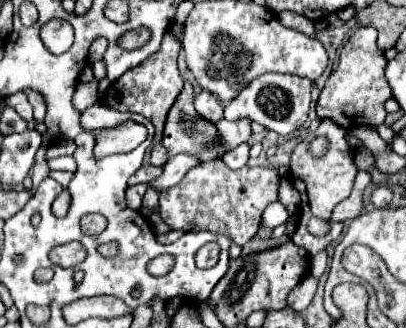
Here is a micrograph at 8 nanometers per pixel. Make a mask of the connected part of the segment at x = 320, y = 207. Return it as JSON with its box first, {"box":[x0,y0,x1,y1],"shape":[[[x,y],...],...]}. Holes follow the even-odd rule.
{"box":[291,120,357,256],"shape":[[[321,120],[319,128],[317,128],[317,136],[325,136],[329,146],[327,146],[327,152],[323,158],[317,158],[311,154],[309,150],[309,144],[311,144],[311,136],[305,138],[303,142],[297,144],[297,148],[293,150],[293,156],[291,156],[291,174],[295,176],[295,188],[303,194],[303,206],[301,206],[301,218],[299,218],[299,226],[293,234],[293,242],[297,246],[303,246],[311,256],[315,256],[319,250],[327,248],[339,234],[341,234],[341,228],[343,224],[339,222],[333,222],[331,220],[331,214],[333,208],[349,198],[351,190],[353,190],[353,180],[355,180],[355,174],[357,174],[357,166],[353,162],[353,150],[347,146],[345,142],[345,130],[339,130],[339,126],[335,126],[335,122],[331,120]],[[311,216],[317,216],[317,218],[323,218],[323,220],[329,220],[331,228],[327,232],[327,236],[309,236],[307,232],[307,222]]]}

